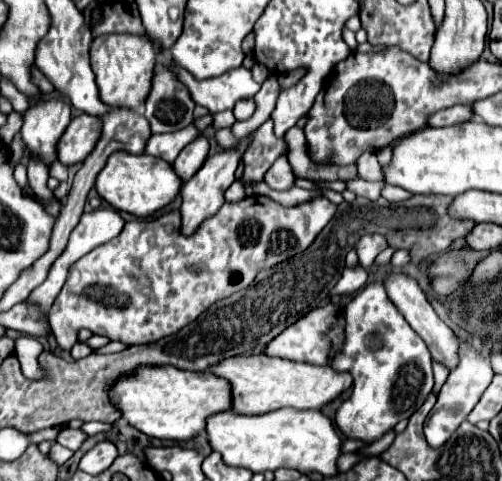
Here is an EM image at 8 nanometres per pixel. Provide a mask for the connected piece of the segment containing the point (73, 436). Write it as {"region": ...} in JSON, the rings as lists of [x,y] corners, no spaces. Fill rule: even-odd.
{"region":[[[63,427],[59,431],[59,443],[71,451],[77,451],[81,447],[81,443],[87,439],[87,433],[81,431],[81,429],[69,429],[69,427]]]}

